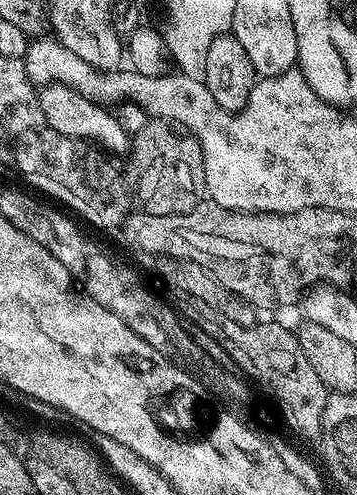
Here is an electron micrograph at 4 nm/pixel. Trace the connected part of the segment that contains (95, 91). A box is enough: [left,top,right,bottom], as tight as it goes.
[22,38,235,162]

